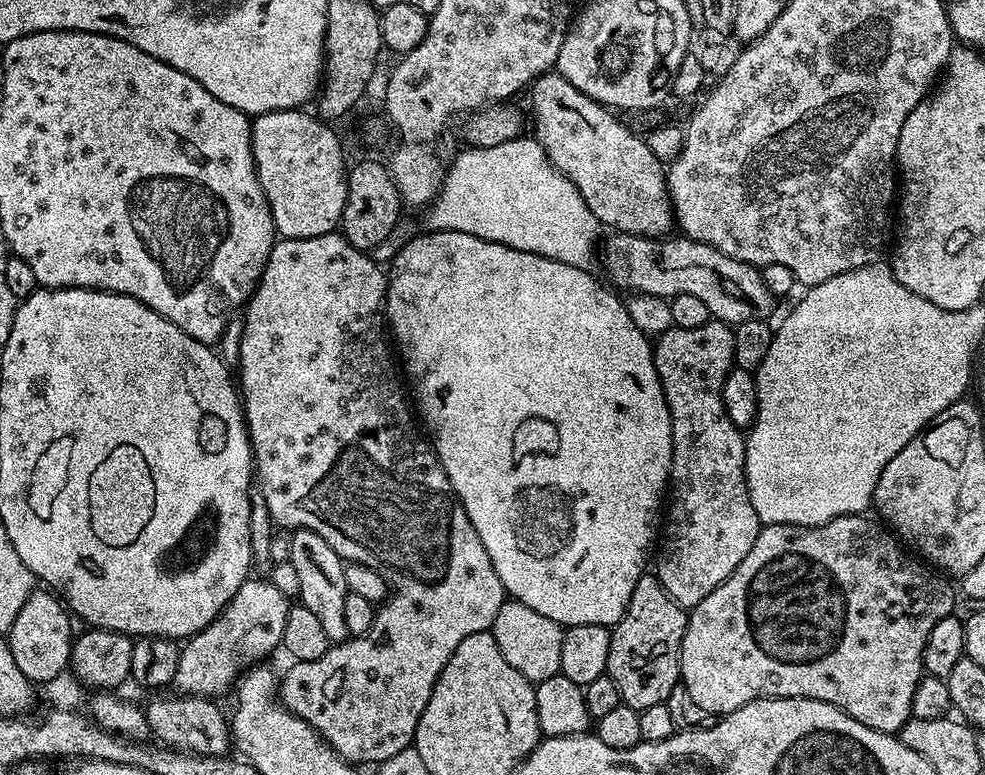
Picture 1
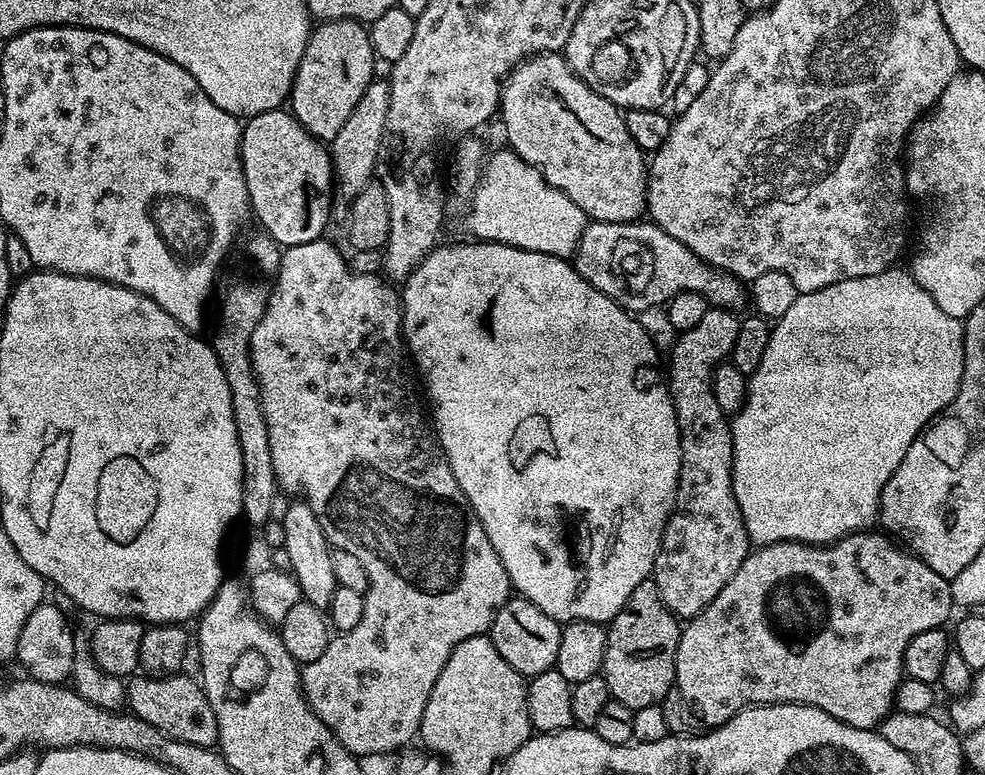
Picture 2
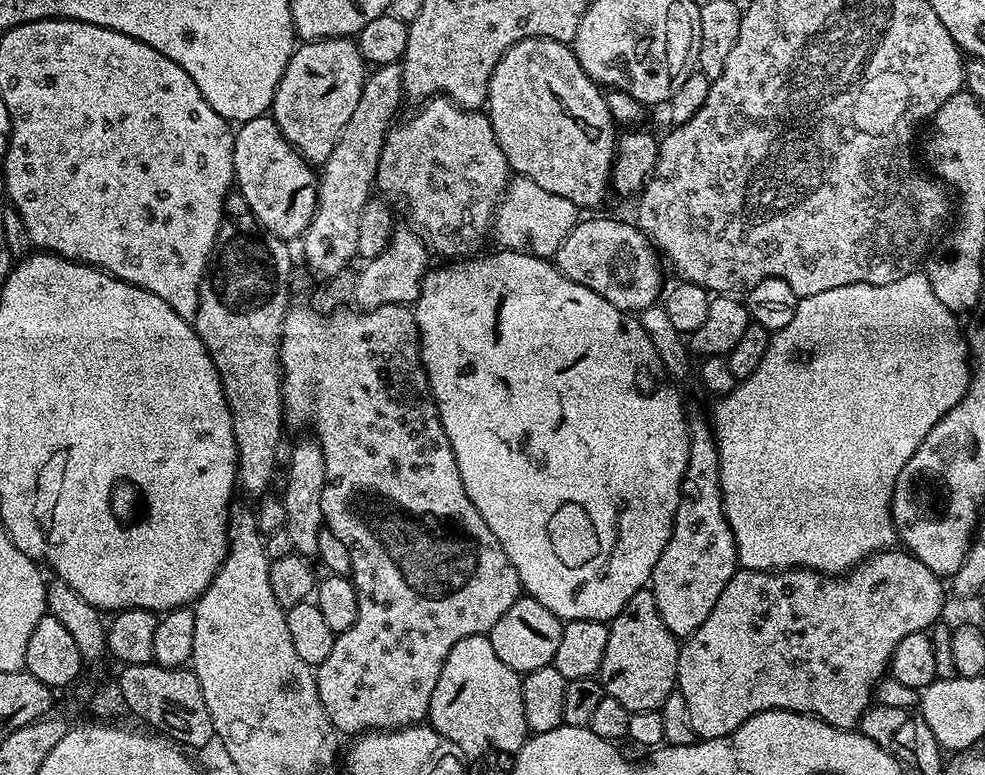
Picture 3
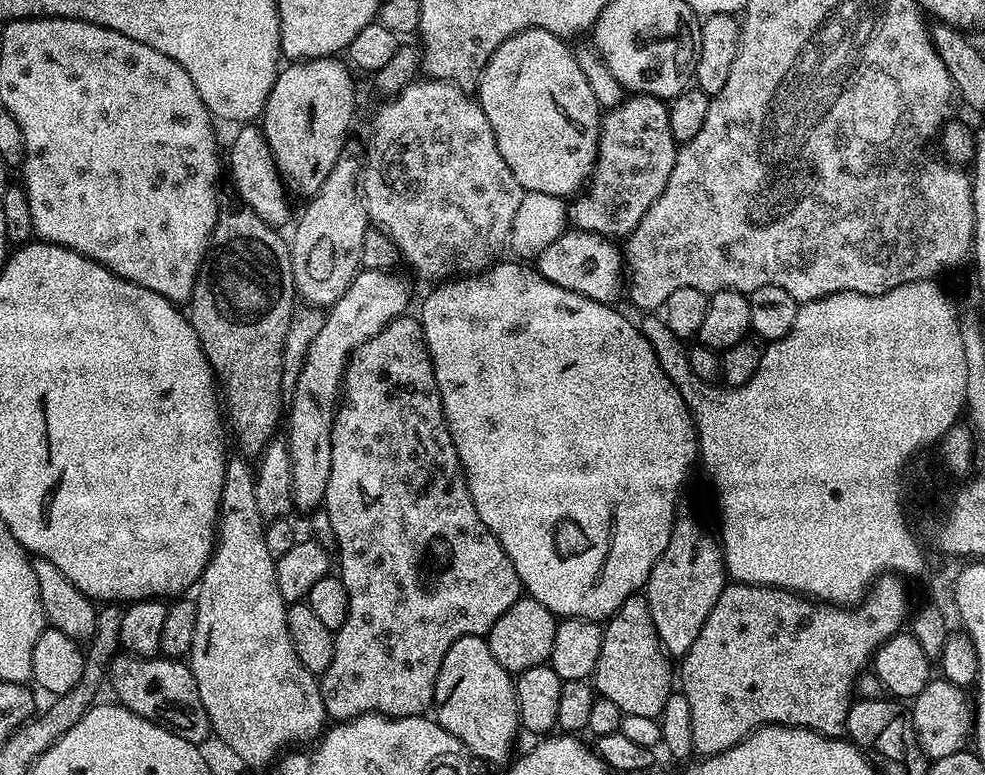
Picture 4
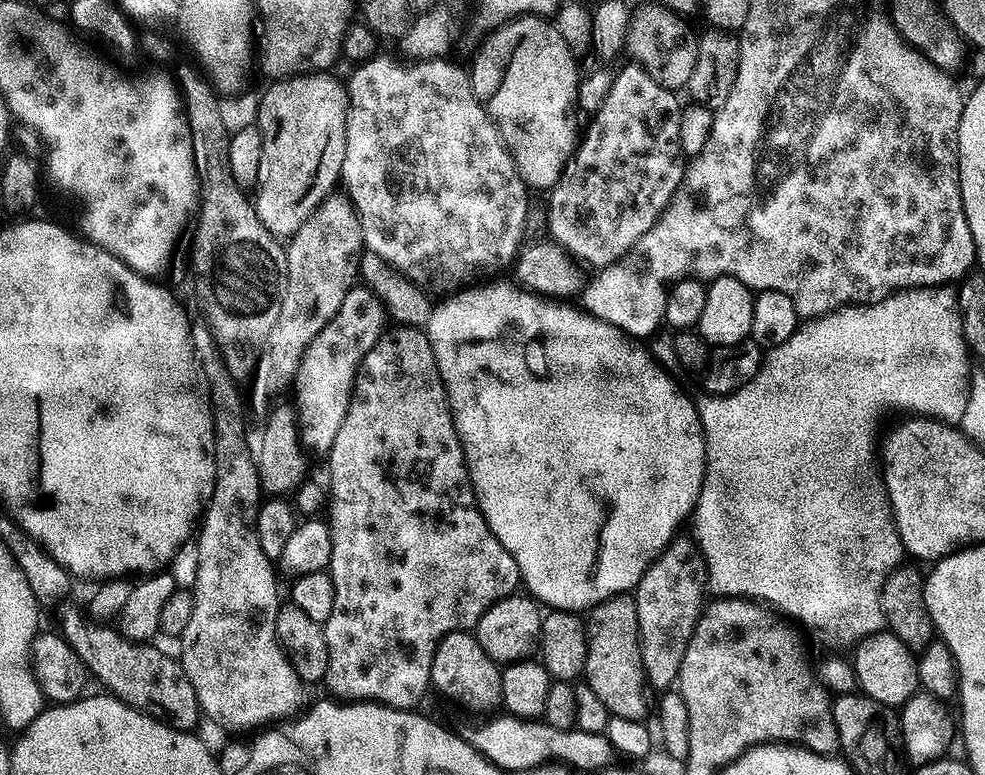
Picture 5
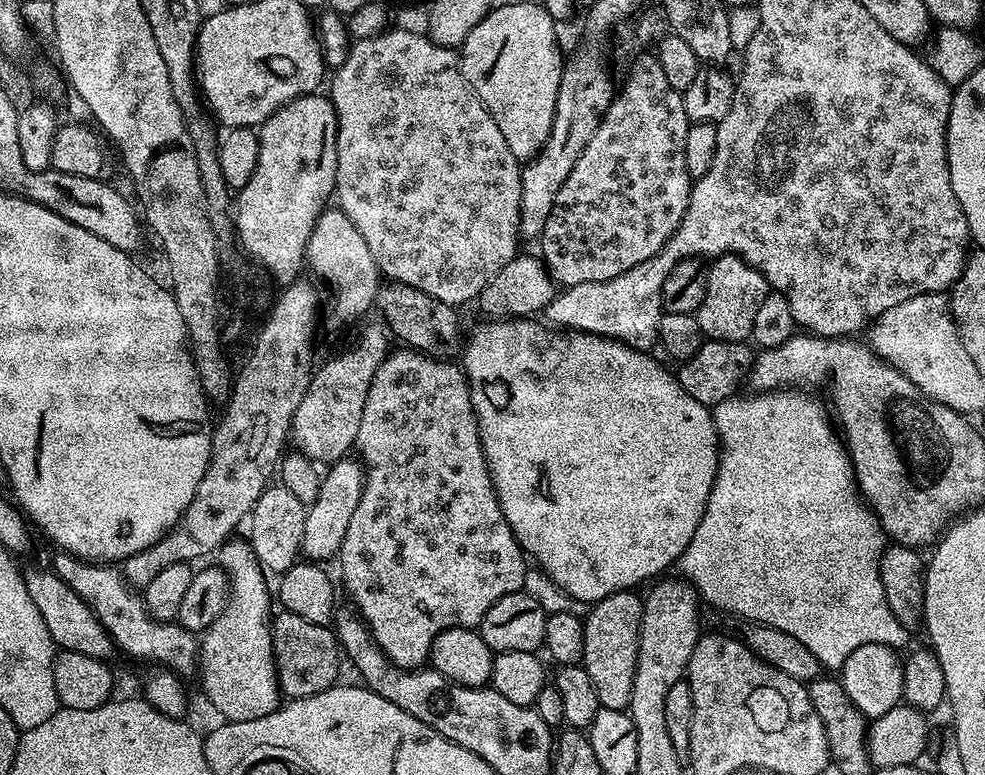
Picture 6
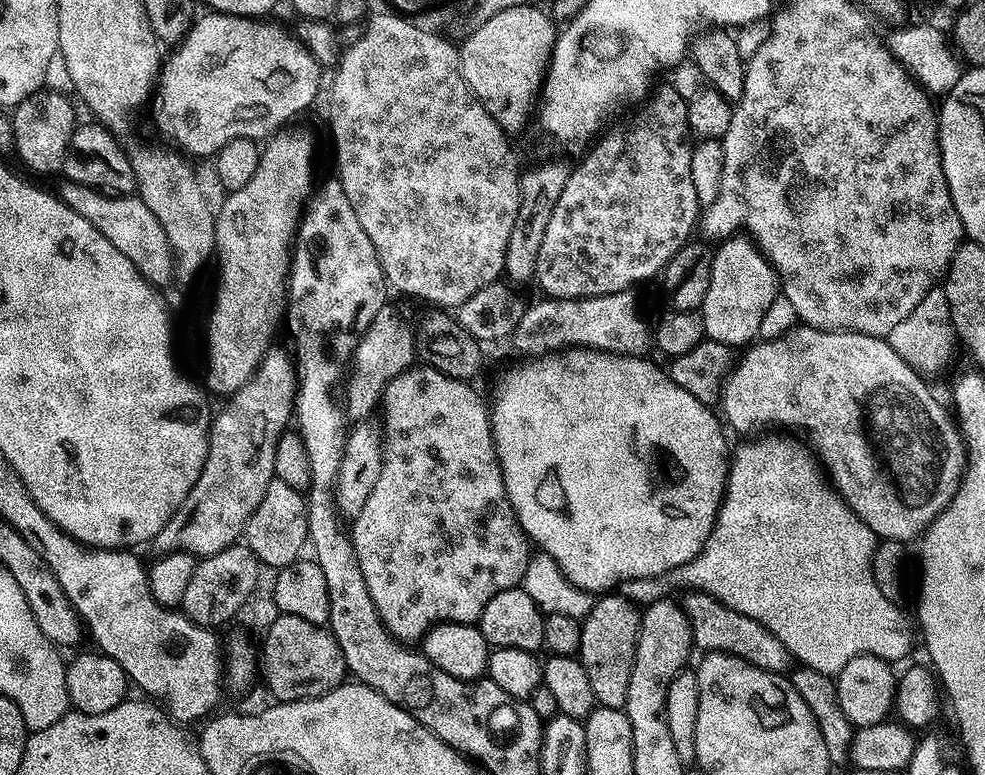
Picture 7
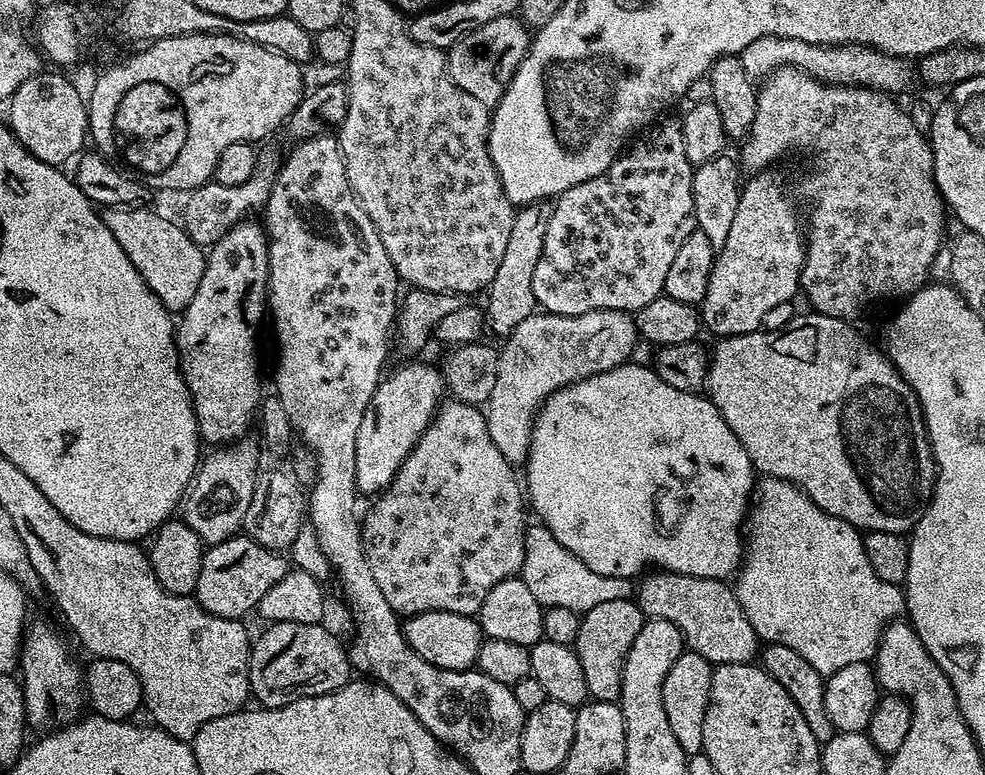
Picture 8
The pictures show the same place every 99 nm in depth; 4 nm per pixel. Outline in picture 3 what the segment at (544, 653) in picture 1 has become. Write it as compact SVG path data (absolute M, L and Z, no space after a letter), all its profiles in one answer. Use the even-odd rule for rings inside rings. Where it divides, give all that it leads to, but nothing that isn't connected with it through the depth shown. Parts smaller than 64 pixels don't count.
M527 594L521 595L519 600L494 622L494 626L486 634L494 646L494 654L510 666L510 670L527 674L539 668L549 667L558 654L558 641L562 639L564 624L542 602L538 602Z

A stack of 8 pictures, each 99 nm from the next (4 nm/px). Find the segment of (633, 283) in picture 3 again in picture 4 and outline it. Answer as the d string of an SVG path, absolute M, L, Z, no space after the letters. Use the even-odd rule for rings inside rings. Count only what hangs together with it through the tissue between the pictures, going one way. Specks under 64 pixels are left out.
M566 230L535 257L534 267L542 278L554 282L554 286L562 286L562 290L574 290L591 300L612 302L622 292L622 252L612 244L615 243L593 232Z

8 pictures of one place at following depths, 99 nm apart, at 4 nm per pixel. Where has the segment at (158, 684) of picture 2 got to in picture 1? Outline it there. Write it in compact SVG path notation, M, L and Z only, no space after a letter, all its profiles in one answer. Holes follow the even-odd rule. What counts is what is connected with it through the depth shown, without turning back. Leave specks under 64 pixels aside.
M156 694L143 709L151 735L169 748L193 752L196 756L223 756L230 748L230 720L220 713L215 699L187 694Z

